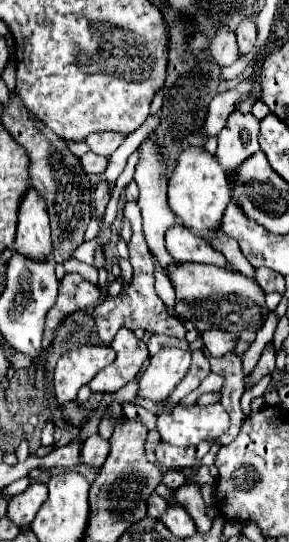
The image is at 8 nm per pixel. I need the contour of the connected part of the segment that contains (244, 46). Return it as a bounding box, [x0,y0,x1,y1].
[236,18,256,58]

